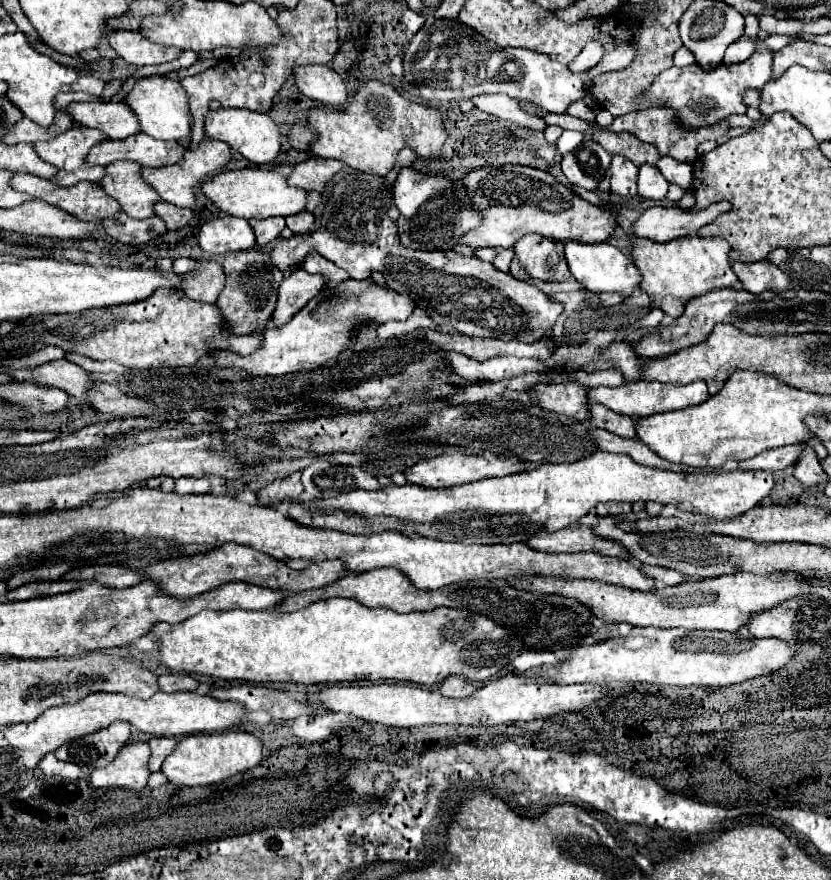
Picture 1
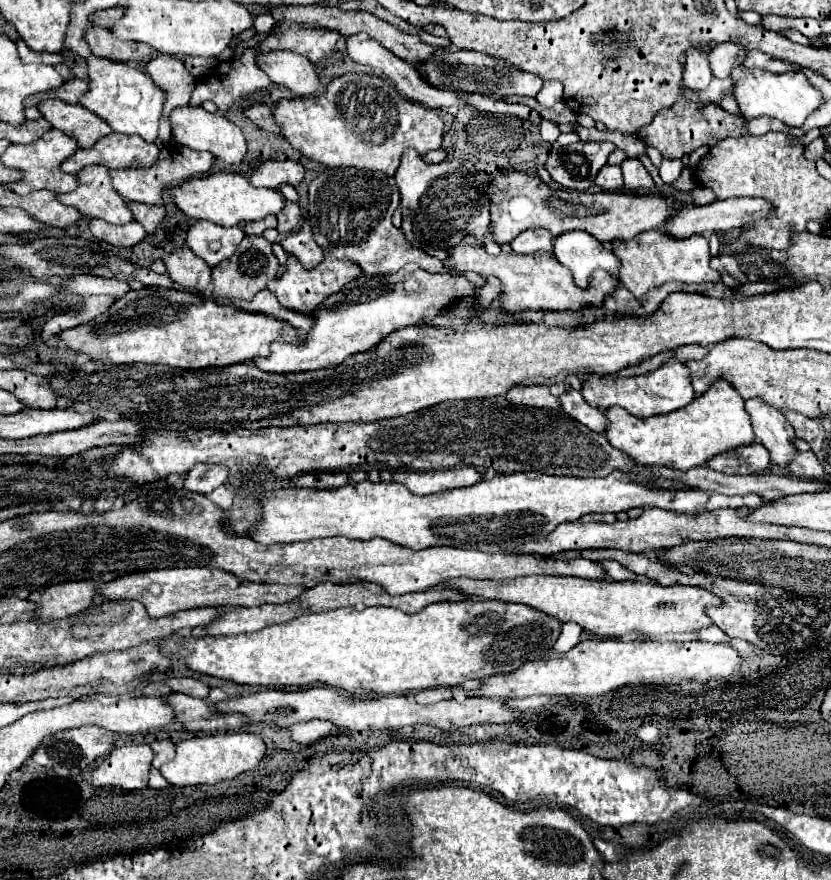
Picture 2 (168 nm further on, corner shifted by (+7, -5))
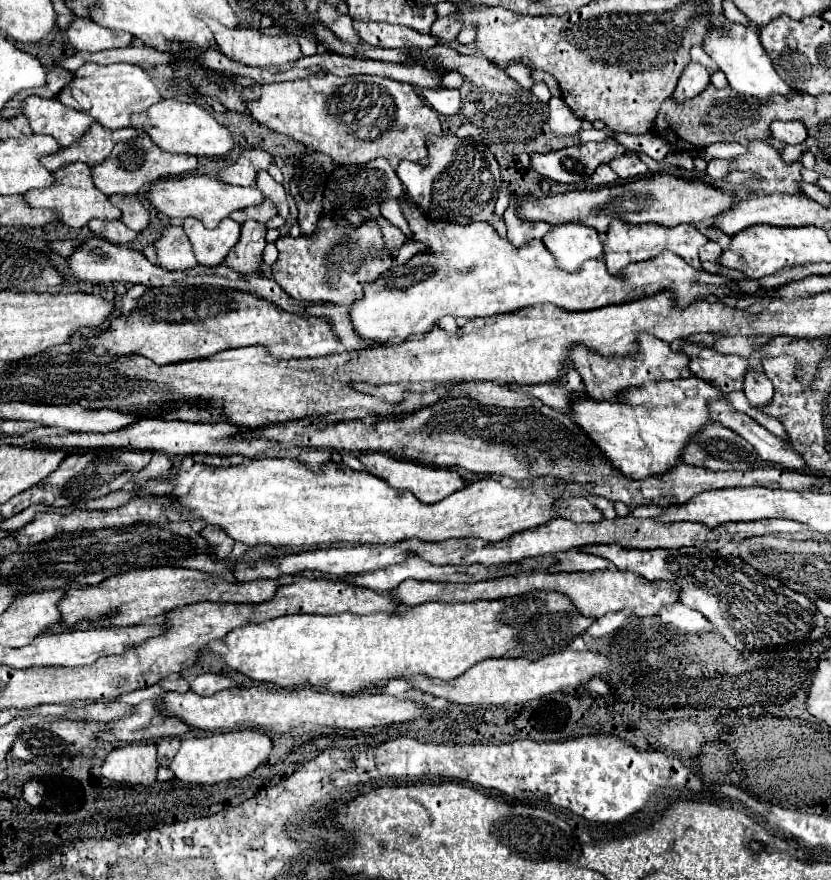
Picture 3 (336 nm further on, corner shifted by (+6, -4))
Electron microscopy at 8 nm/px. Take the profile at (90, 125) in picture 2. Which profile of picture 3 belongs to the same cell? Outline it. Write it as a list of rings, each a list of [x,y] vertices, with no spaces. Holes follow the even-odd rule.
[[[27,97],[23,103],[23,115],[29,117],[33,133],[51,135],[61,147],[69,147],[79,141],[95,123],[91,115],[63,105],[59,99]]]

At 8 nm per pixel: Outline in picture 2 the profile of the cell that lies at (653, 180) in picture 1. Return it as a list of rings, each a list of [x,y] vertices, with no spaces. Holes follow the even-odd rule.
[[[626,158],[620,168],[624,176],[624,186],[628,190],[654,190],[652,176],[648,174],[648,170],[642,166],[638,158]]]

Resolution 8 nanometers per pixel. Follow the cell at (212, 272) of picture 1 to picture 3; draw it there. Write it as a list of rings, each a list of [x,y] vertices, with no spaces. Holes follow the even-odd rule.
[[[171,225],[163,231],[163,237],[155,241],[155,249],[159,265],[167,271],[187,271],[199,265],[185,231],[177,225]]]

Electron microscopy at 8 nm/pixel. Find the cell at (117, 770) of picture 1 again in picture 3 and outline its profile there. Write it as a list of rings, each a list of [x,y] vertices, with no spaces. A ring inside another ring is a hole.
[[[153,743],[125,745],[113,749],[103,761],[101,773],[117,783],[151,785],[157,775],[157,747]]]

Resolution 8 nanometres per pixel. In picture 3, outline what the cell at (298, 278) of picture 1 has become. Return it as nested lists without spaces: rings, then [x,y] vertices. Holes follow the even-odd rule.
[[[323,217],[317,223],[313,241],[297,241],[285,235],[275,243],[279,245],[279,259],[271,269],[273,279],[297,301],[325,301],[349,307],[353,301],[361,299],[363,283],[377,279],[393,265],[393,257],[385,257],[385,253],[381,255],[381,231],[375,221],[351,227],[347,221]]]

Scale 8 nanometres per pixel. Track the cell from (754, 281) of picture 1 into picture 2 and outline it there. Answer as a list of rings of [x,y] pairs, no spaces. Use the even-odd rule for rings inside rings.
[[[728,254],[712,256],[710,266],[712,266],[712,268],[716,268],[718,272],[728,272],[730,276],[738,278],[742,284],[746,284],[746,282],[748,282],[748,280],[746,280],[746,276],[740,272],[740,268],[738,268],[738,264],[736,264],[736,258],[732,258],[732,256],[728,256]]]

